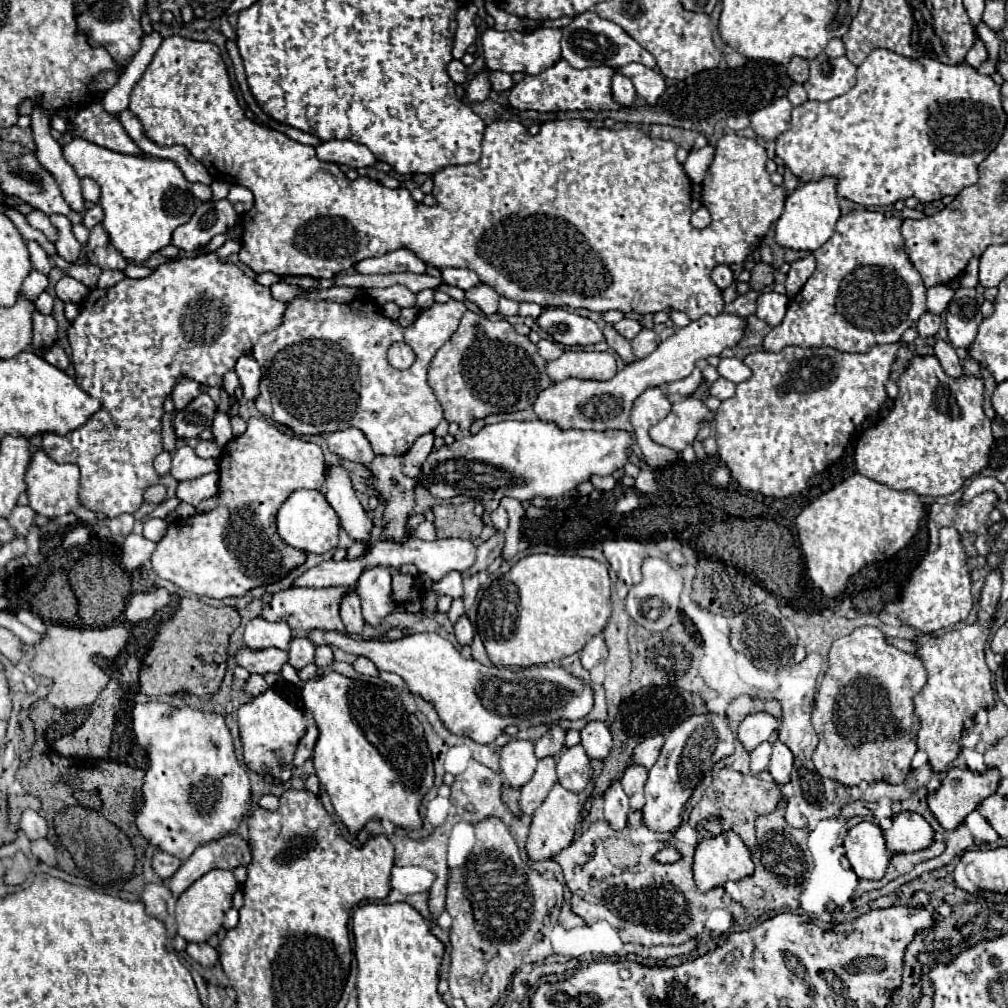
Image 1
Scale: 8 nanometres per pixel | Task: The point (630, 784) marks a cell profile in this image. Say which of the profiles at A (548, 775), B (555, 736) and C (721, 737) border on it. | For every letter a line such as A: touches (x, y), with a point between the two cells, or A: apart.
A: apart
B: apart
C: touches (646, 780)

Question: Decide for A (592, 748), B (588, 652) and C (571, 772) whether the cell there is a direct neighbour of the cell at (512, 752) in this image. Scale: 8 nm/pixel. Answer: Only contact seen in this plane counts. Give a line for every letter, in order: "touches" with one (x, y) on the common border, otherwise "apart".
A: apart
B: apart
C: apart

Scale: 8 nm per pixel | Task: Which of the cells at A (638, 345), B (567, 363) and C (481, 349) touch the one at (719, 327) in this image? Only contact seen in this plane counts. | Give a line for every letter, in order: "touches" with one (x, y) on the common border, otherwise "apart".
A: touches (649, 354)
B: touches (586, 378)
C: touches (539, 391)

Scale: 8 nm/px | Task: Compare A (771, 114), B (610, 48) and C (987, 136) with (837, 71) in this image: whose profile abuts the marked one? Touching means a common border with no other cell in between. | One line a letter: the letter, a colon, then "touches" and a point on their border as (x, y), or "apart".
A: apart
B: apart
C: touches (842, 94)

